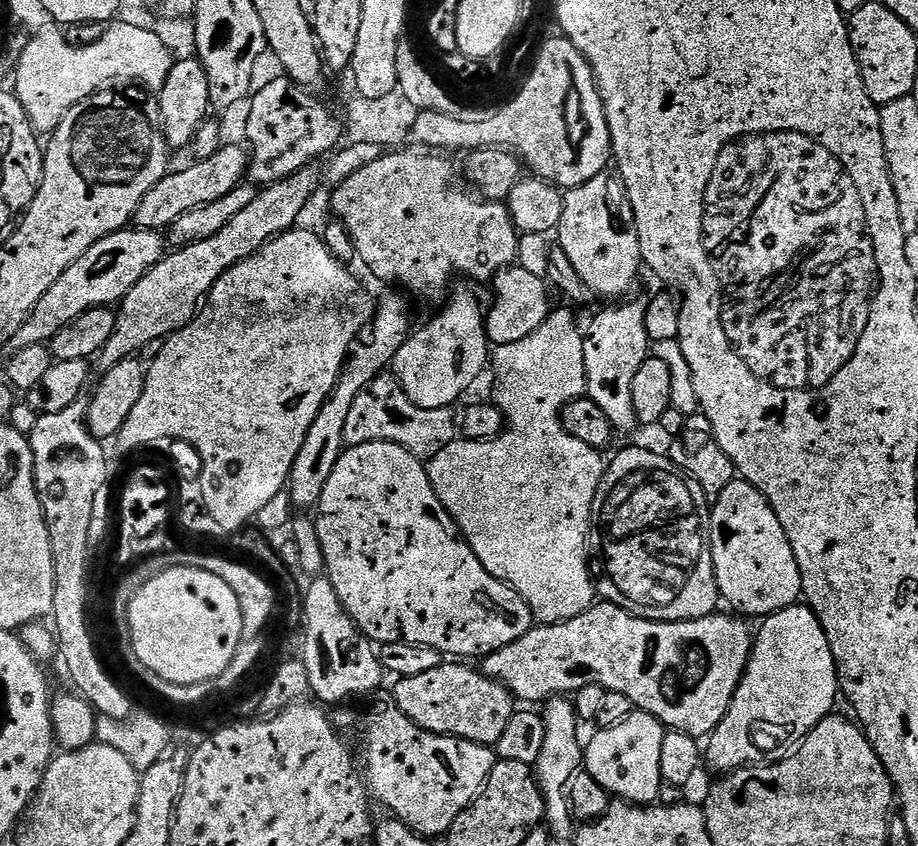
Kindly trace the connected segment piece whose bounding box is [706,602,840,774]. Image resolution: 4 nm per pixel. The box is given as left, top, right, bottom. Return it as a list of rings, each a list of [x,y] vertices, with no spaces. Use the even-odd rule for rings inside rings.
[[[797,602],[790,605],[788,608],[783,608],[781,612],[775,612],[773,616],[763,617],[764,624],[755,633],[752,644],[752,654],[748,659],[748,666],[744,671],[744,677],[740,679],[740,685],[736,688],[734,698],[730,702],[728,712],[722,718],[722,722],[711,736],[706,740],[706,760],[717,768],[717,773],[727,774],[734,772],[738,768],[747,768],[749,766],[759,766],[761,764],[771,764],[774,758],[783,758],[793,751],[804,739],[810,734],[810,730],[814,730],[814,726],[818,726],[818,722],[822,722],[826,717],[833,715],[836,704],[836,696],[838,700],[838,693],[840,692],[840,677],[836,675],[836,659],[830,650],[830,642],[826,638],[826,630],[822,626],[822,622],[813,614],[812,609],[808,607],[807,603]]]

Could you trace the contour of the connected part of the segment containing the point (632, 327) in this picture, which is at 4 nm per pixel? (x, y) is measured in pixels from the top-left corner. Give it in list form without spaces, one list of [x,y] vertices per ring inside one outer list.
[[[620,302],[615,306],[604,306],[600,313],[592,320],[592,325],[586,328],[586,335],[584,338],[584,361],[586,362],[586,378],[588,379],[588,391],[586,393],[587,399],[593,400],[603,412],[606,414],[606,418],[610,418],[610,426],[612,427],[613,433],[620,434],[620,432],[632,432],[635,428],[638,428],[638,421],[634,414],[634,397],[633,397],[633,383],[634,374],[638,374],[638,370],[642,367],[642,362],[646,362],[650,355],[650,341],[646,334],[646,307],[643,303],[641,304],[624,304],[628,302]]]

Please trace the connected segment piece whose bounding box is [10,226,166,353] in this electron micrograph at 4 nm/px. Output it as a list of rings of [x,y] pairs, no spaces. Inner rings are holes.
[[[129,226],[122,232],[102,238],[90,246],[90,250],[86,250],[78,262],[70,265],[62,278],[58,278],[58,282],[54,282],[54,286],[42,294],[42,298],[38,298],[38,306],[28,315],[28,321],[20,327],[18,334],[14,334],[11,351],[15,353],[35,344],[48,344],[82,314],[95,308],[119,305],[124,296],[130,294],[130,290],[134,290],[140,279],[165,255],[165,237],[150,228]]]

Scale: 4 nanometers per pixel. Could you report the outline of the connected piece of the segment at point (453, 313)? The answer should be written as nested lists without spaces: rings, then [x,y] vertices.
[[[460,288],[457,292],[455,289],[437,312],[440,313],[421,332],[416,330],[409,335],[408,341],[400,347],[400,352],[394,361],[394,375],[406,390],[410,402],[426,410],[452,408],[455,400],[483,374],[484,368],[486,372],[490,364],[490,343],[485,324],[486,312],[483,307],[480,309],[480,300],[470,289]]]

